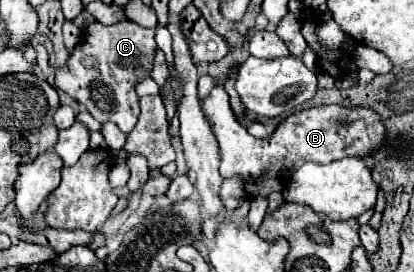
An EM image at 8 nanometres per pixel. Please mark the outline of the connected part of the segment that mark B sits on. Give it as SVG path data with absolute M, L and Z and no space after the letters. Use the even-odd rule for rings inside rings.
M223 85L213 87L213 91L201 101L201 111L207 117L219 145L221 175L223 177L241 175L245 179L249 199L255 197L257 193L267 197L273 191L281 191L291 173L299 169L299 165L303 165L305 161L329 163L343 157L363 157L373 149L377 149L377 145L381 145L385 137L385 127L375 111L365 107L347 109L347 107L323 105L299 111L287 117L271 137L255 139L235 119L235 113L229 105L229 95L223 89ZM263 169L269 169L269 173L263 175Z

